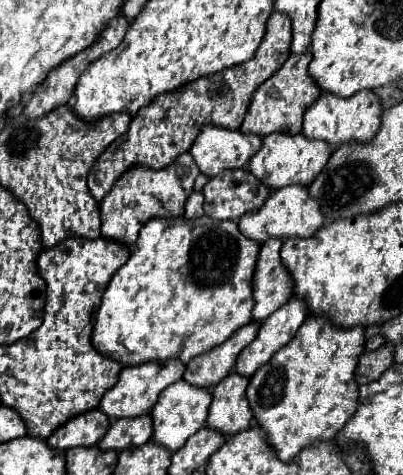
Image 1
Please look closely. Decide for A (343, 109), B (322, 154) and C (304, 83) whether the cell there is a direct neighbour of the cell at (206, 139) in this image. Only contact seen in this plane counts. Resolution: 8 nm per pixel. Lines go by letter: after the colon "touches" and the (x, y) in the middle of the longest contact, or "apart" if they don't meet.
A: apart
B: touches (254, 153)
C: touches (250, 132)

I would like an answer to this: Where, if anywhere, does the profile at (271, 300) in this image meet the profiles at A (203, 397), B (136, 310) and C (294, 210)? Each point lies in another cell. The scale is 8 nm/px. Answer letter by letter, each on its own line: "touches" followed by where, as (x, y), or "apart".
A: apart
B: touches (252, 281)
C: touches (271, 238)

